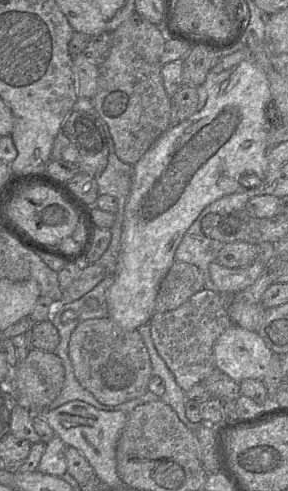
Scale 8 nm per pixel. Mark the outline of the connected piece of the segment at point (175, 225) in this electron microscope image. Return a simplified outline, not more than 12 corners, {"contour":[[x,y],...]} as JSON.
{"contour":[[252,59],[133,166],[108,315],[137,330],[203,209],[264,177]]}

